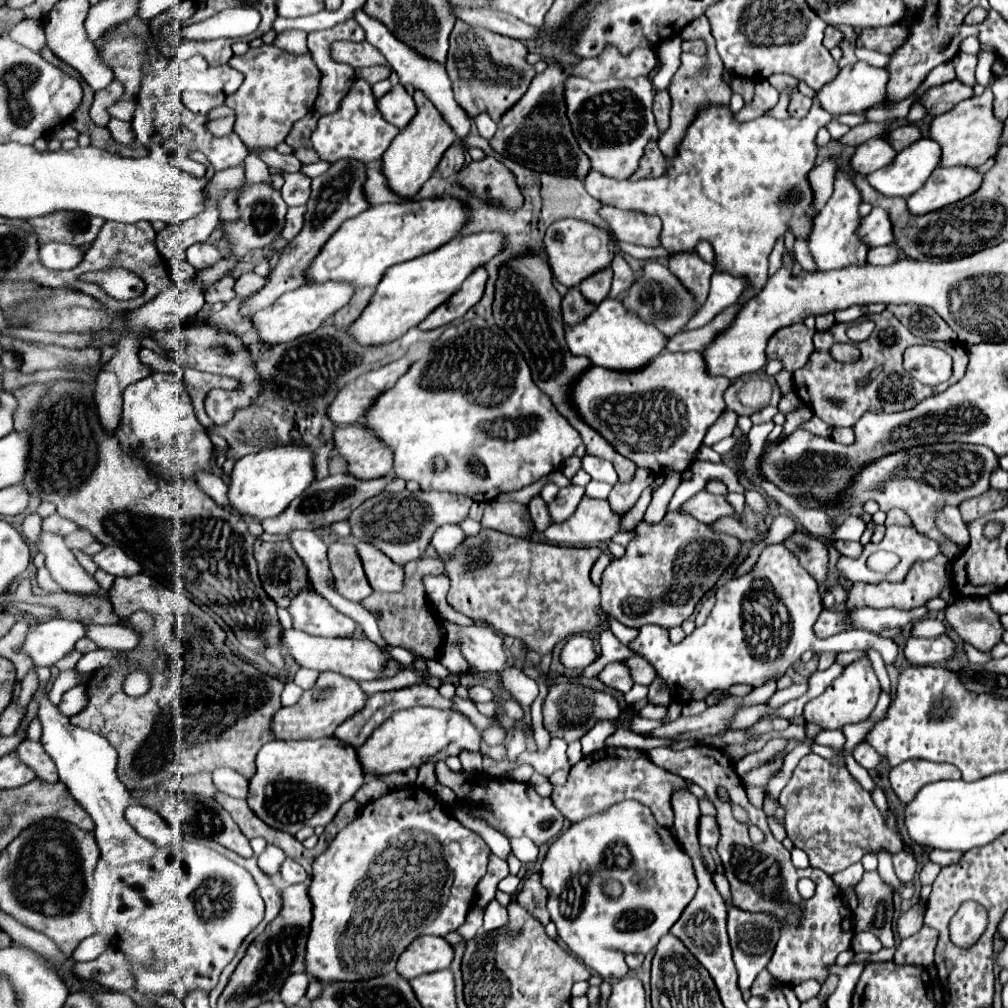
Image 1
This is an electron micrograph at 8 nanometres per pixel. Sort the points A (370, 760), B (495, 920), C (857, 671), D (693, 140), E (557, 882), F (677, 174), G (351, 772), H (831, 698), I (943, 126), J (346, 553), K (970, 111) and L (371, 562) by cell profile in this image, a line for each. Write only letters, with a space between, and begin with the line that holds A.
A
B
C H
D F
E
G
I K
J
L

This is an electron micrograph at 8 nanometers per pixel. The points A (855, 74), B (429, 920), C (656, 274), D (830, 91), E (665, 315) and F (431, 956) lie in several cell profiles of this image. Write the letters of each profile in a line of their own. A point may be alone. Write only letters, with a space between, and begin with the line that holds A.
A D
B
C E
F

